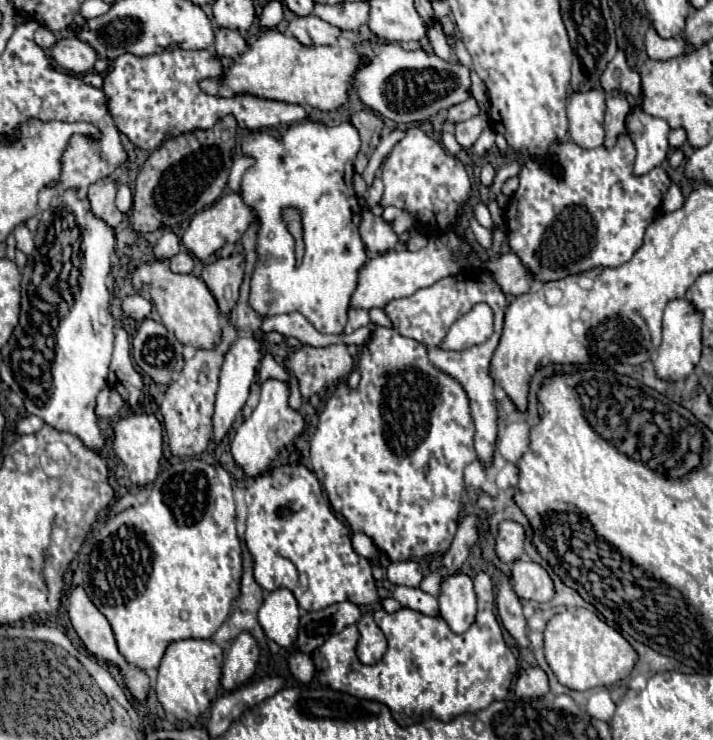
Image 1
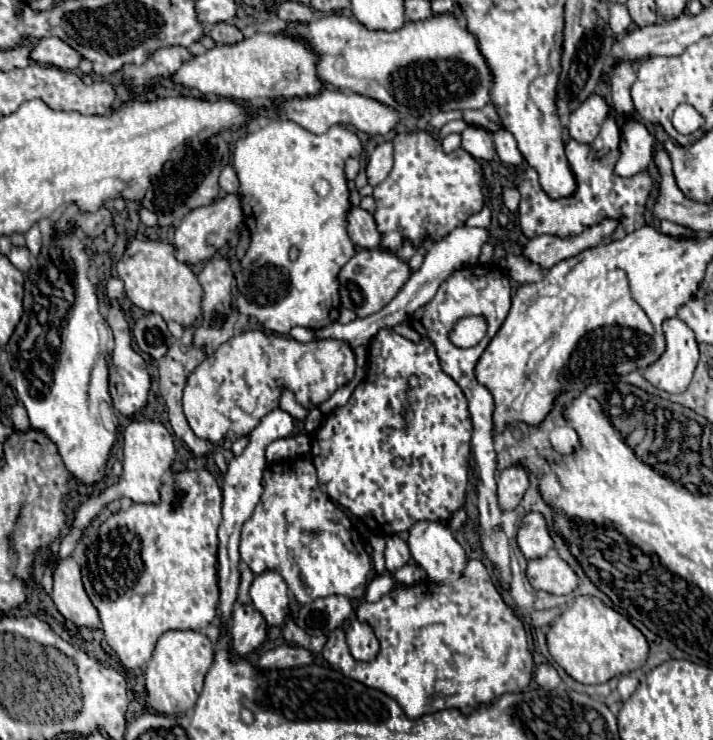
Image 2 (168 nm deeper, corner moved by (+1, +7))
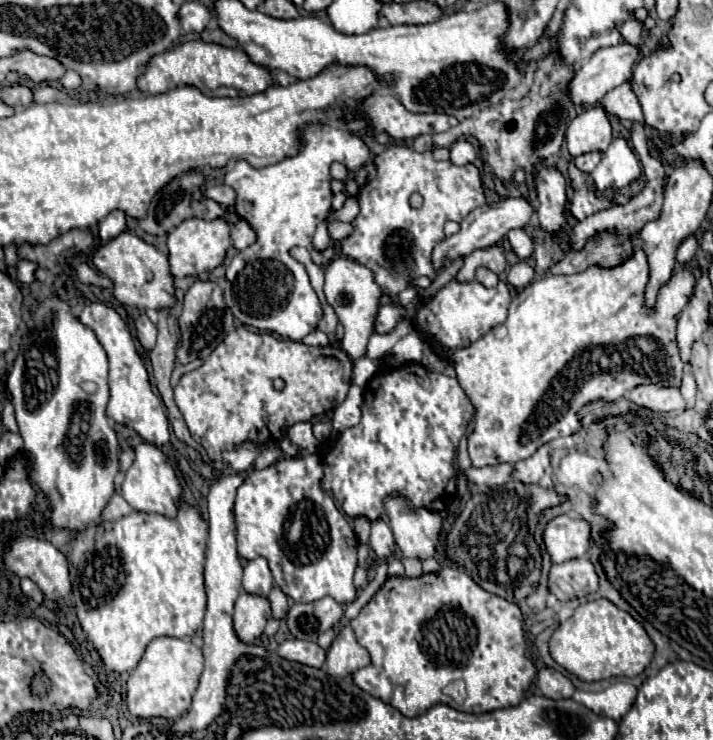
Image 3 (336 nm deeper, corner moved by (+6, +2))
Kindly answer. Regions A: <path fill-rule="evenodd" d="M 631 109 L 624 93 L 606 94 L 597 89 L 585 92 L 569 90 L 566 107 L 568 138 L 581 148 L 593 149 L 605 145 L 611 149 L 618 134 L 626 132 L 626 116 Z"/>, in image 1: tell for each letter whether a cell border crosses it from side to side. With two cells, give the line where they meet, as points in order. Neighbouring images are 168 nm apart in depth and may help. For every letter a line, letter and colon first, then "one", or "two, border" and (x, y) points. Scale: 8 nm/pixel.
A: two, border (607, 94), (605, 96), (603, 115), (604, 144)

